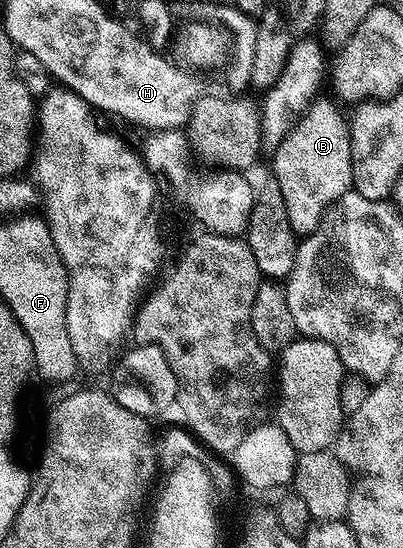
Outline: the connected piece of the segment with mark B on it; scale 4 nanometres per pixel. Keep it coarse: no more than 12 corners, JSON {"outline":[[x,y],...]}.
{"outline":[[318,96],[274,149],[298,235],[353,189],[349,117]]}

